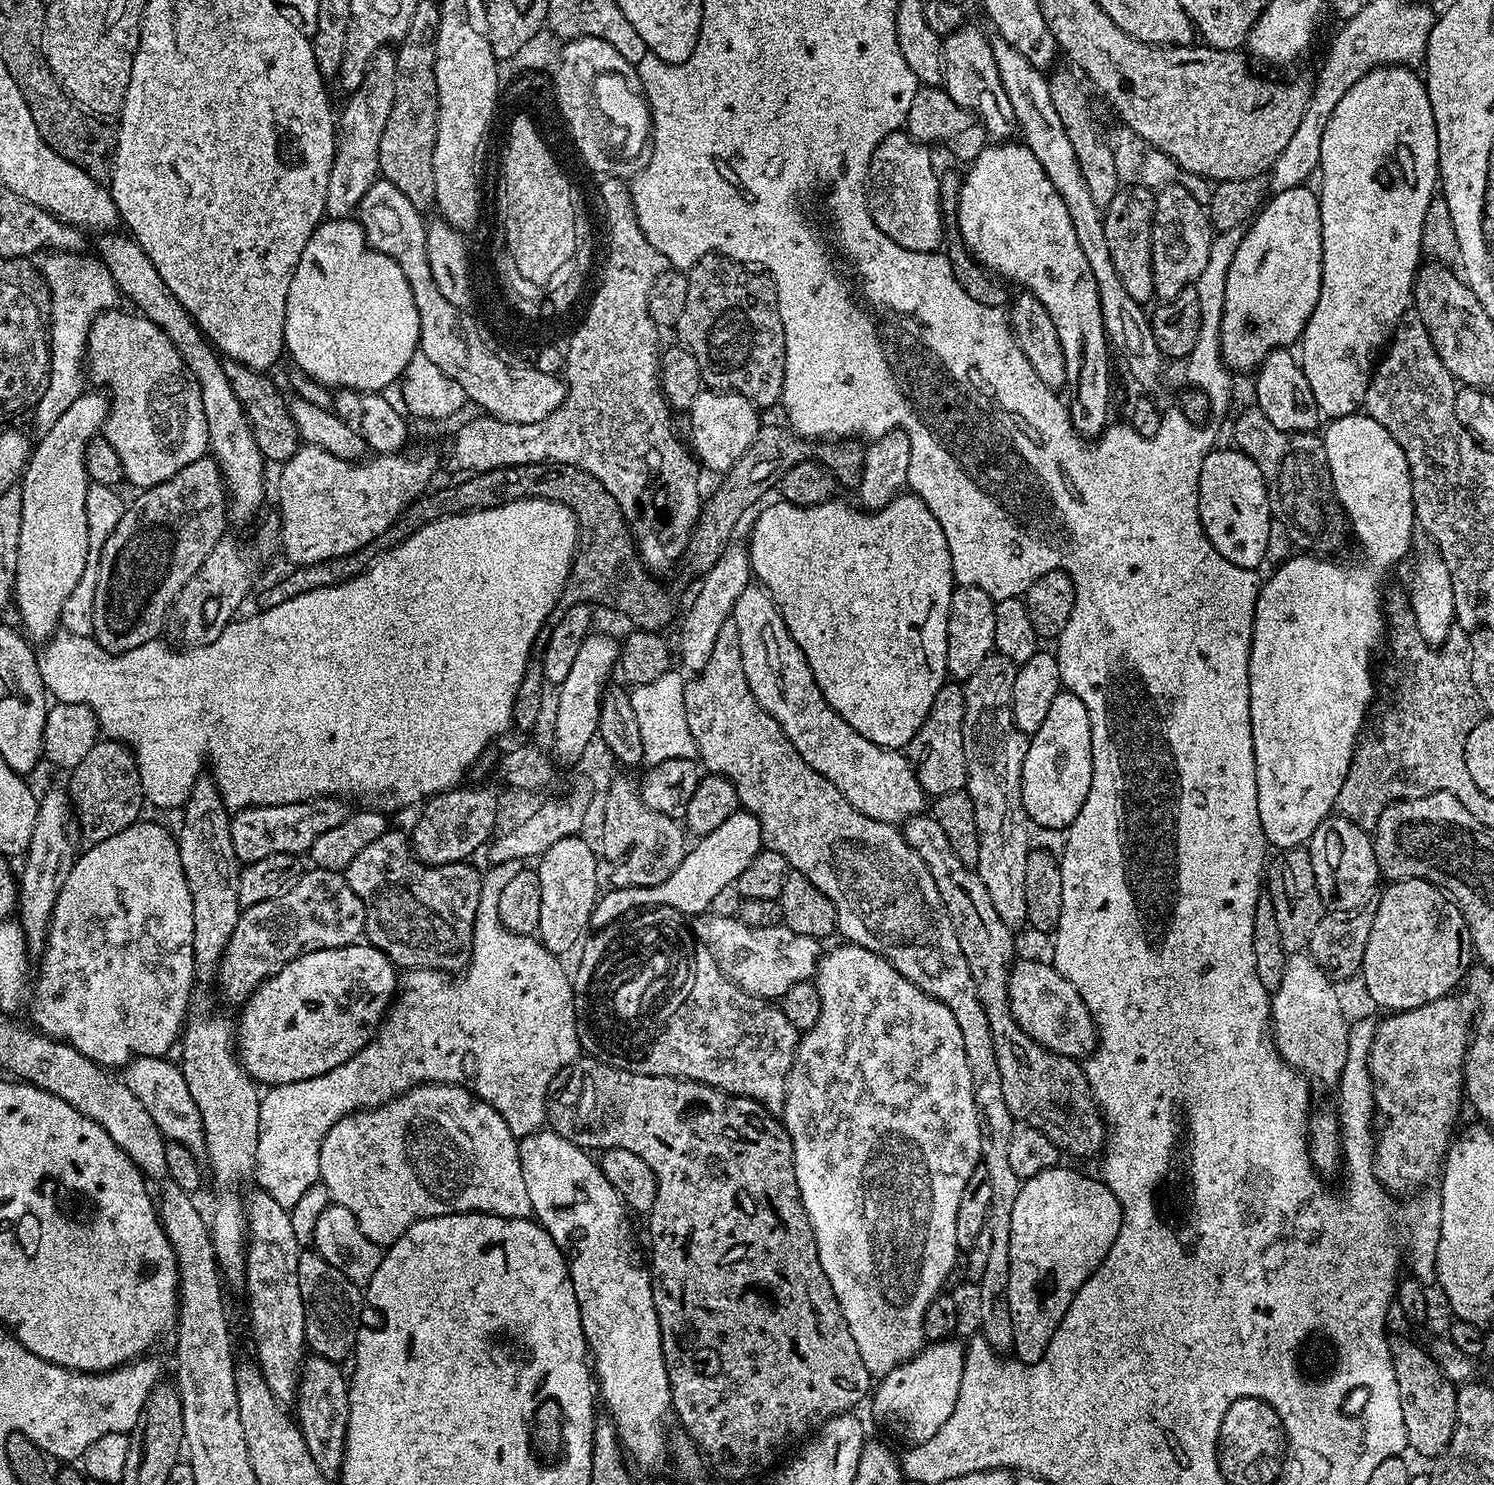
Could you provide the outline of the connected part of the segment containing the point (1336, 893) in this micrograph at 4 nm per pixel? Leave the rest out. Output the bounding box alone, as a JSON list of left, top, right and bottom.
[1306,814,1382,914]

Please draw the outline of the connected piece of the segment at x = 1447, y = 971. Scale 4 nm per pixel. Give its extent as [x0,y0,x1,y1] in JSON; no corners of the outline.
[1362,880,1474,1013]

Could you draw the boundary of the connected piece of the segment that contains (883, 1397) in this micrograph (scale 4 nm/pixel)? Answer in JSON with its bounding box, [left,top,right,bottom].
[872,1340,964,1443]

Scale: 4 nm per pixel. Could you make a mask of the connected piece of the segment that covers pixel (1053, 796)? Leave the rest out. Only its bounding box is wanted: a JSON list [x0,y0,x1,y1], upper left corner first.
[1020,690,1092,830]

